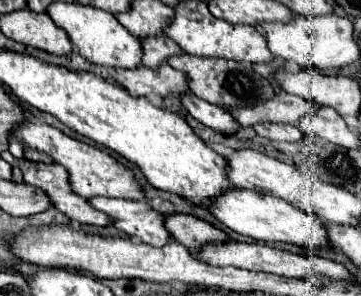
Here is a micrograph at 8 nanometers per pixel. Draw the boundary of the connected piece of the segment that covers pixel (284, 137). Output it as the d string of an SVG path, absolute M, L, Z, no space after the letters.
M255 124L253 130L259 136L263 136L267 140L275 140L275 142L299 144L305 140L305 134L301 134L301 130L291 124Z

